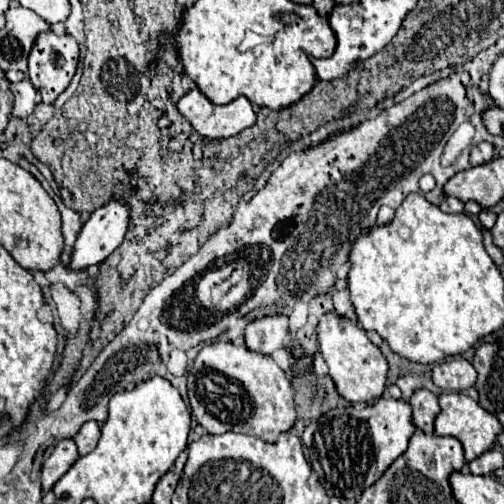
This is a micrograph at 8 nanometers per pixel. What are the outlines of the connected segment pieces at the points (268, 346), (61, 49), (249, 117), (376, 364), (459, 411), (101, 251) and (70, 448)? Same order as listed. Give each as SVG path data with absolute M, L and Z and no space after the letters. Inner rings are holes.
M285 314L275 316L261 316L247 324L245 330L245 344L261 354L271 354L285 346L289 334L289 322Z
M45 32L29 54L29 78L45 104L51 104L71 82L79 62L79 46L73 36Z
M193 88L179 100L177 108L189 124L207 138L229 138L257 122L253 106L245 96L217 106L199 88Z
M325 312L317 326L317 340L319 352L329 366L329 376L333 378L337 392L349 402L371 404L385 392L389 364L385 354L367 338L365 330L337 312Z
M445 392L439 396L439 406L441 406L441 414L435 418L435 432L439 436L455 436L465 448L465 462L471 462L483 452L487 452L497 442L497 436L503 430L501 422L467 394Z
M119 200L97 208L89 220L83 224L71 260L67 264L69 270L85 270L89 266L101 264L125 238L129 224L127 206Z
M59 440L55 444L53 454L43 462L43 470L41 470L43 494L55 486L55 482L75 464L77 458L79 454L77 454L77 446L73 440Z

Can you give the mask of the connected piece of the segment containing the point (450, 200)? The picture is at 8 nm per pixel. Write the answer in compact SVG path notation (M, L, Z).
M447 196L441 206L439 206L443 212L465 212L465 204L459 200L459 198L453 198L453 196Z

